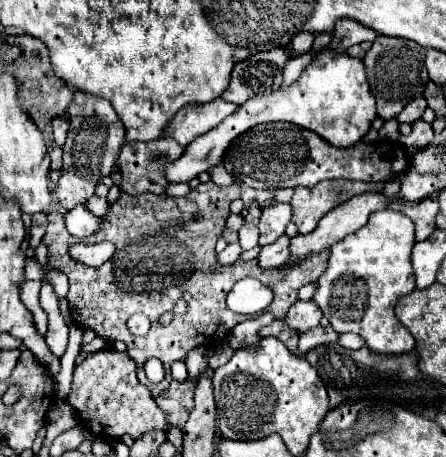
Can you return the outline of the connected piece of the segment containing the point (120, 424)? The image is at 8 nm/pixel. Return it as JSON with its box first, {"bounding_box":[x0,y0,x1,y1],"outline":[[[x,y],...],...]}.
{"bounding_box":[68,349,168,439],"outline":[[[116,349],[92,353],[74,369],[68,403],[76,409],[80,423],[98,439],[120,439],[122,435],[138,439],[152,429],[168,431],[166,413],[158,407],[150,389],[136,377],[136,363],[128,353],[118,353]]]}

